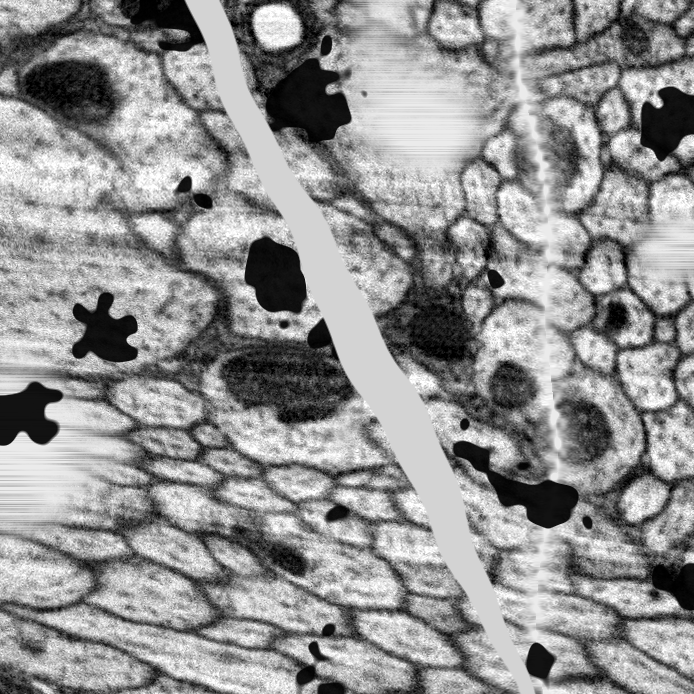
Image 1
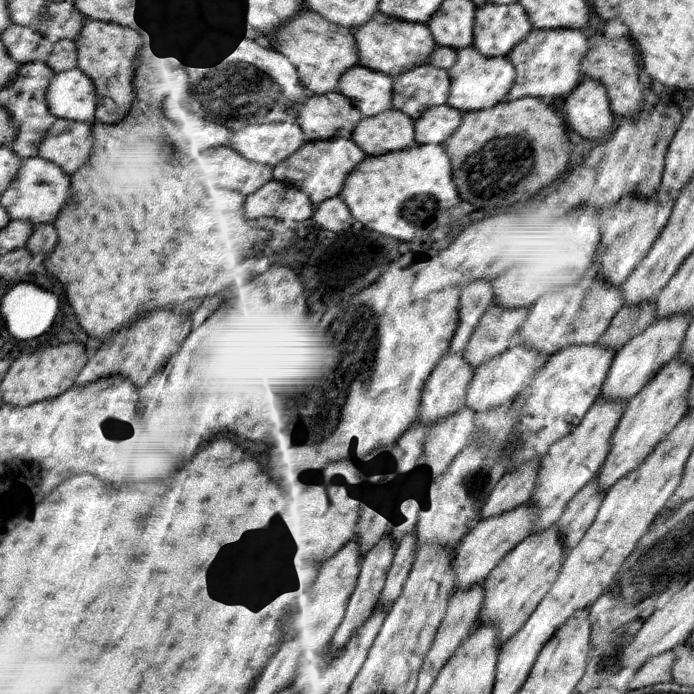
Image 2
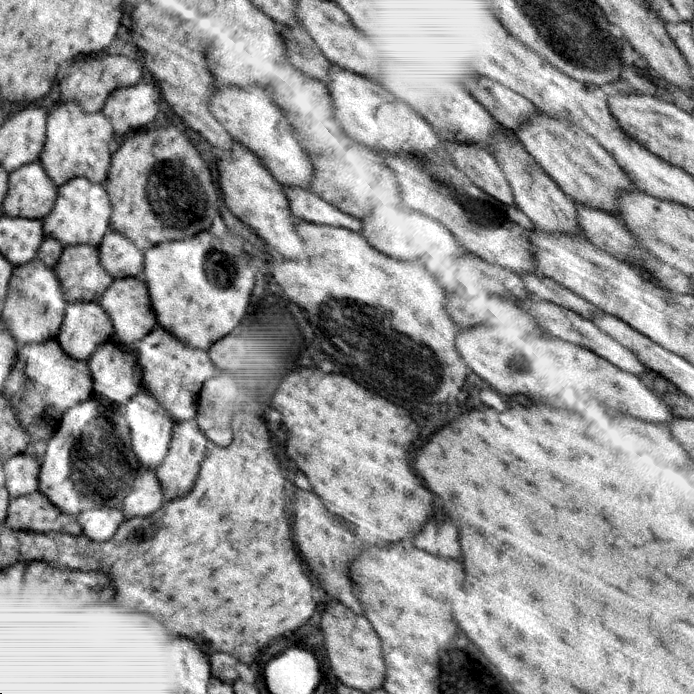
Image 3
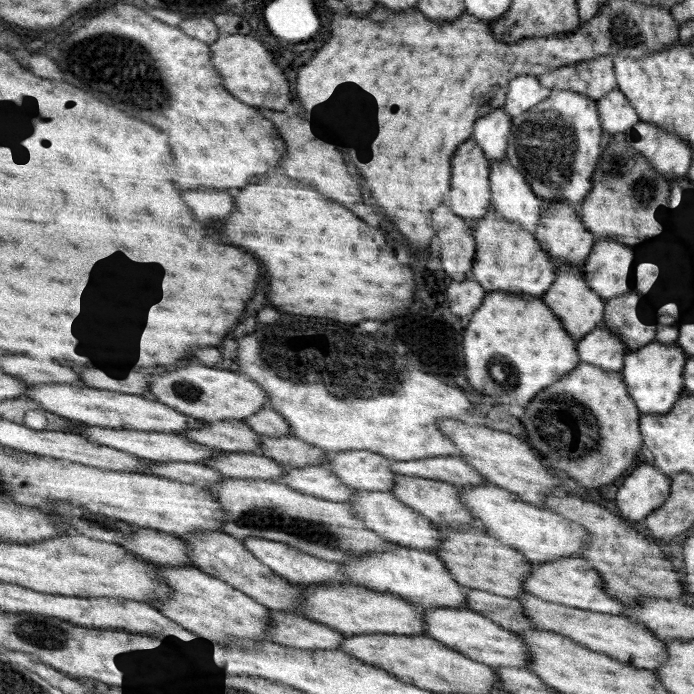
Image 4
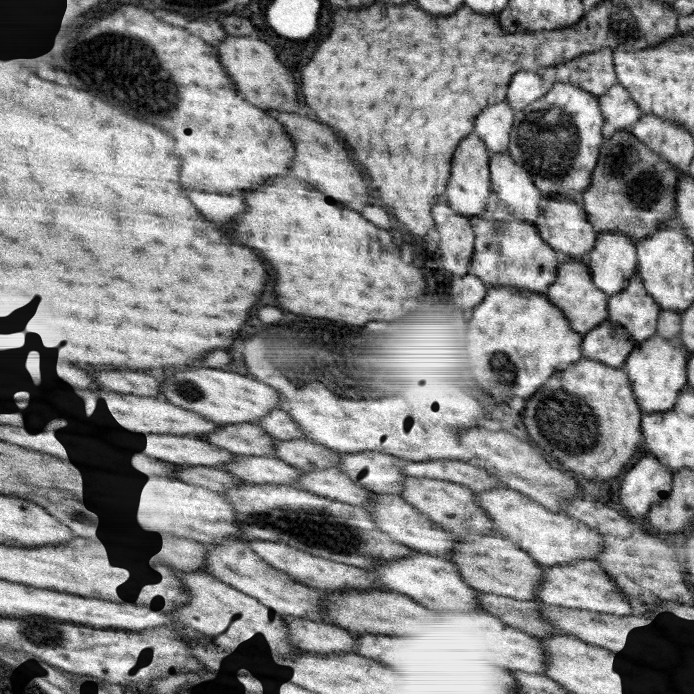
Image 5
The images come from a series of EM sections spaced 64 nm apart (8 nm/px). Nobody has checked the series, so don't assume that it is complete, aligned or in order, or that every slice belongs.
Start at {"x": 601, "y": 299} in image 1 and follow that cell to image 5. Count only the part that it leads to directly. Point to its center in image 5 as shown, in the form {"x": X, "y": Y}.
{"x": 635, "y": 310}

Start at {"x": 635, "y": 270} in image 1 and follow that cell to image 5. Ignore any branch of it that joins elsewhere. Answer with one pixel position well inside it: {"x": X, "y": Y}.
{"x": 667, "y": 259}

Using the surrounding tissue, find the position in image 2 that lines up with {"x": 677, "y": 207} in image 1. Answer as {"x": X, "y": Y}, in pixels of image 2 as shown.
{"x": 341, "y": 2}

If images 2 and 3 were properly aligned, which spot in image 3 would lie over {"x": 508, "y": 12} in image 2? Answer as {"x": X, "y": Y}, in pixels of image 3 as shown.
{"x": 22, "y": 179}

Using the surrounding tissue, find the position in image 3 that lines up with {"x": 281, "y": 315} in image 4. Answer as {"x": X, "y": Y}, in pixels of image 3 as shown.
{"x": 403, "y": 405}

